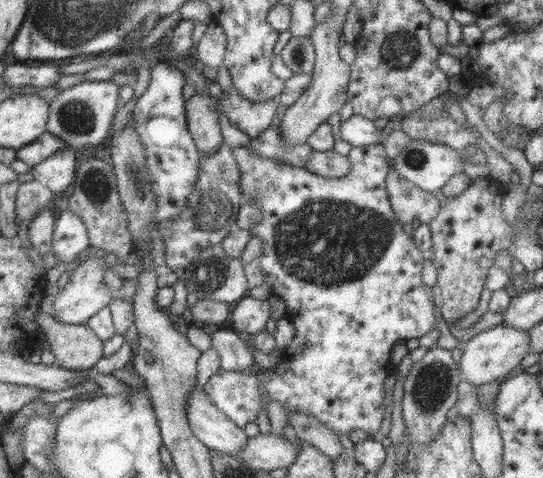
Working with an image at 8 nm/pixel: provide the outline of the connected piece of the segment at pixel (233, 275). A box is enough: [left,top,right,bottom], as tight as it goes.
[178,243,249,305]

